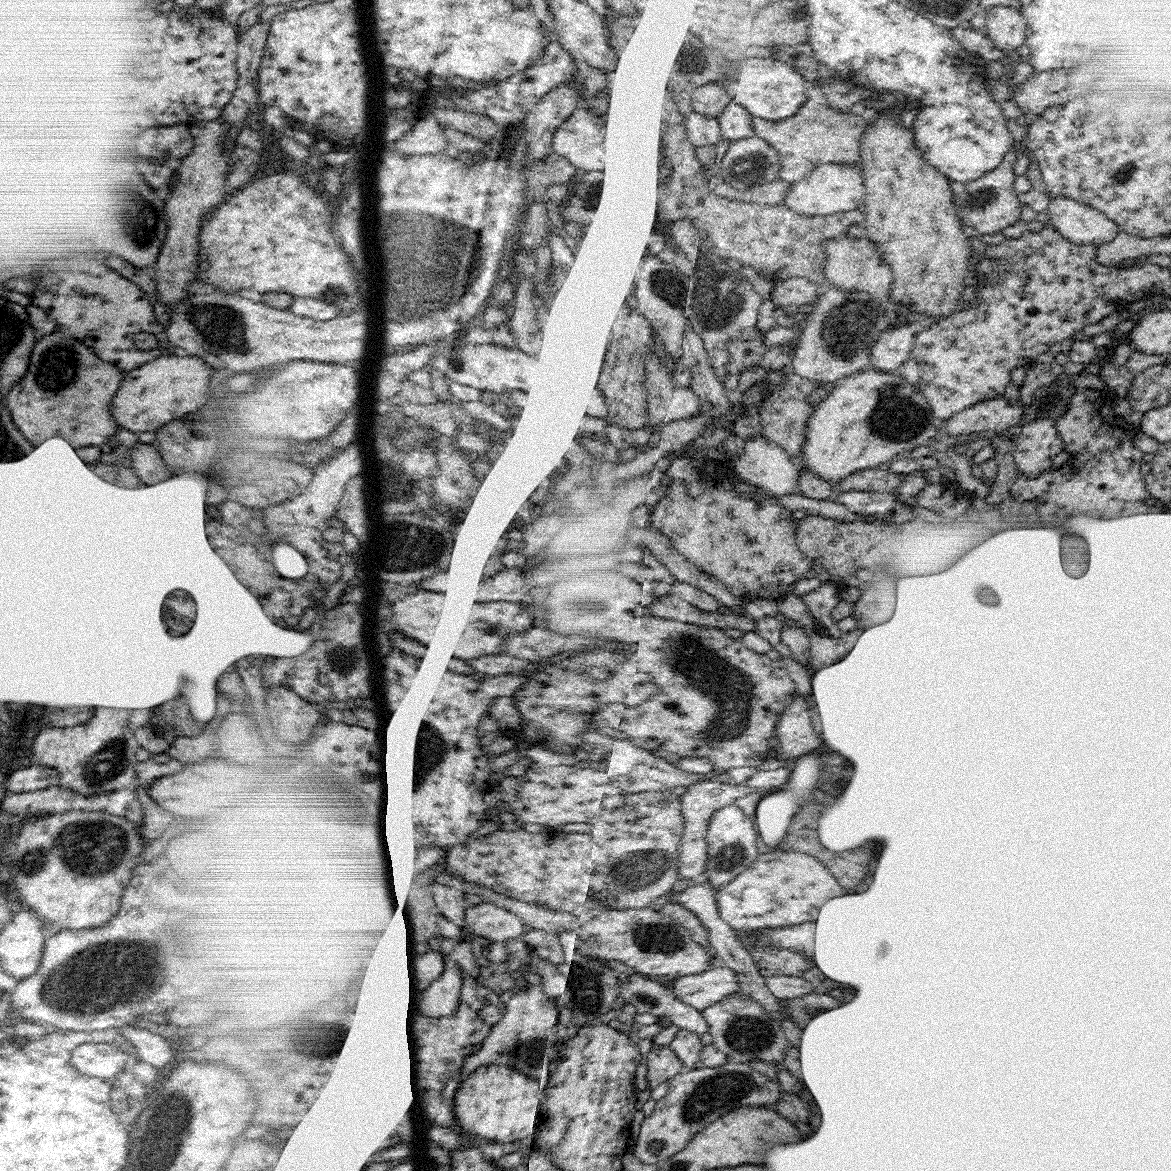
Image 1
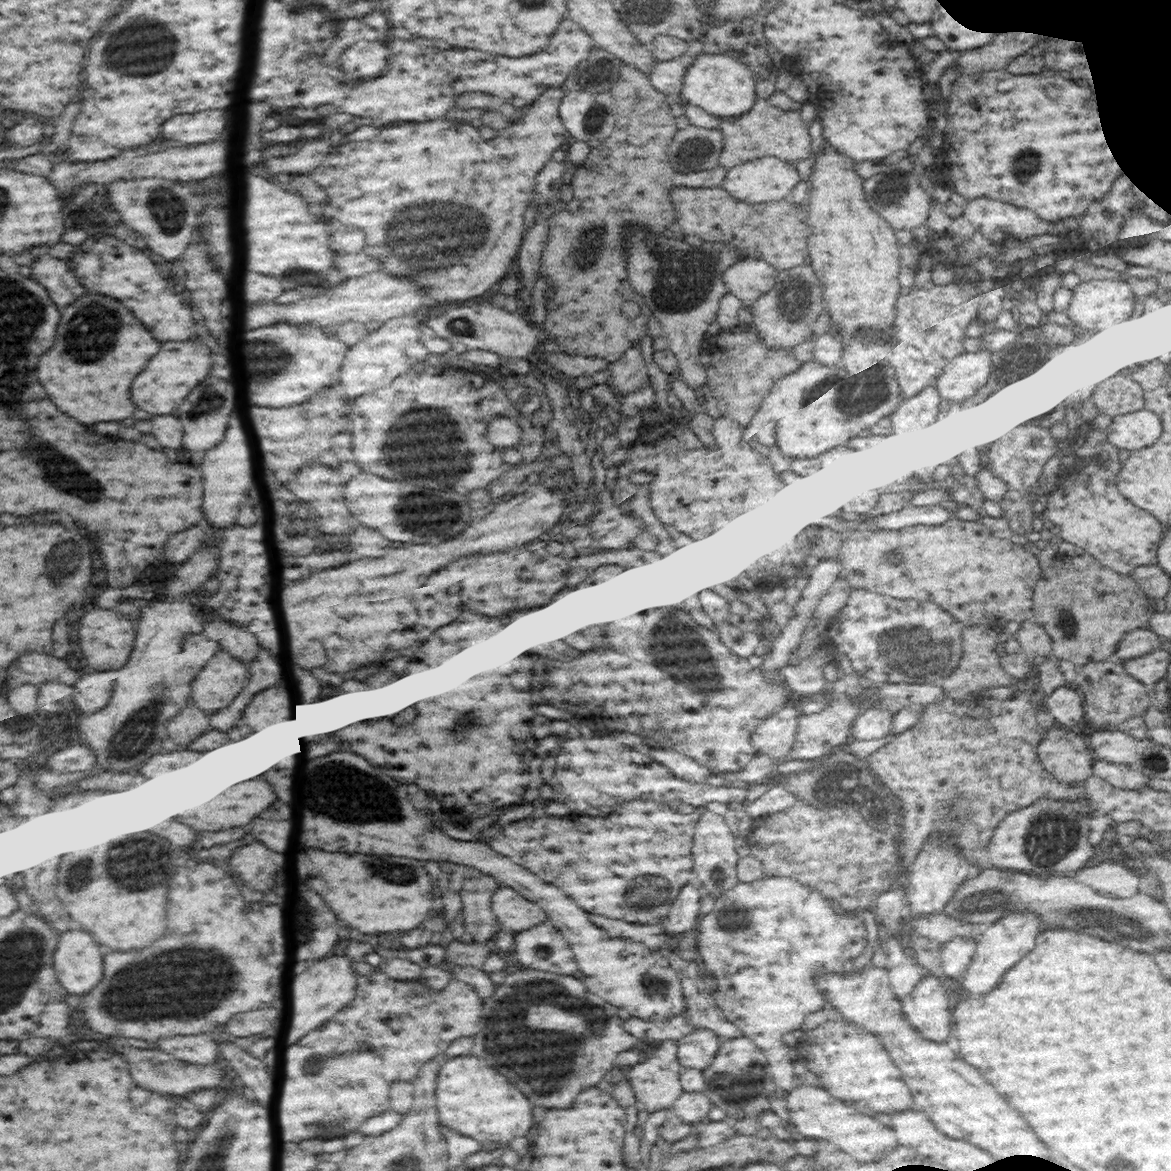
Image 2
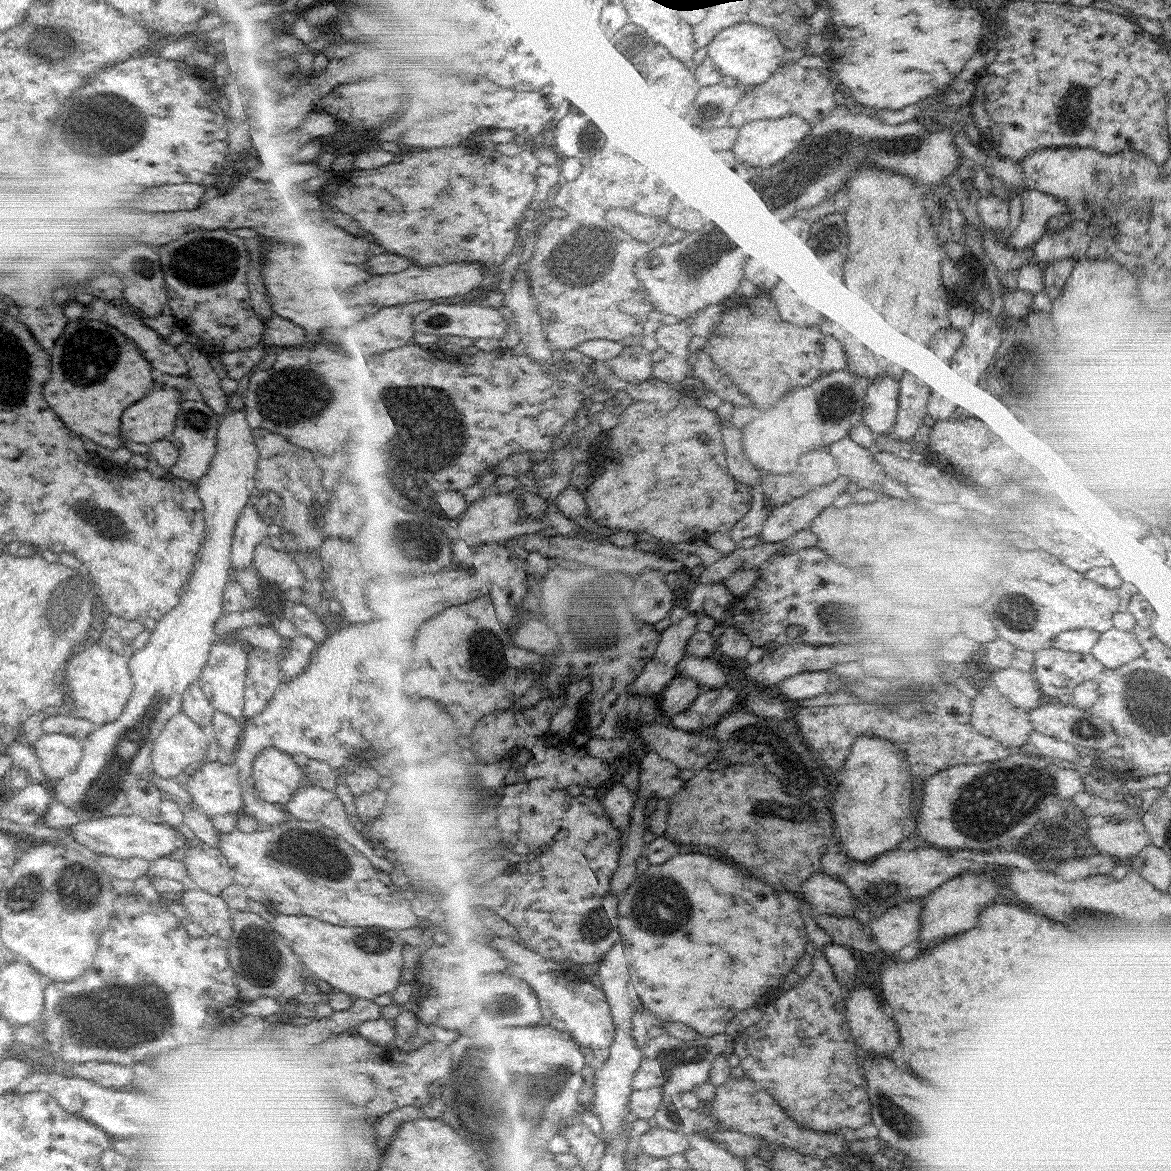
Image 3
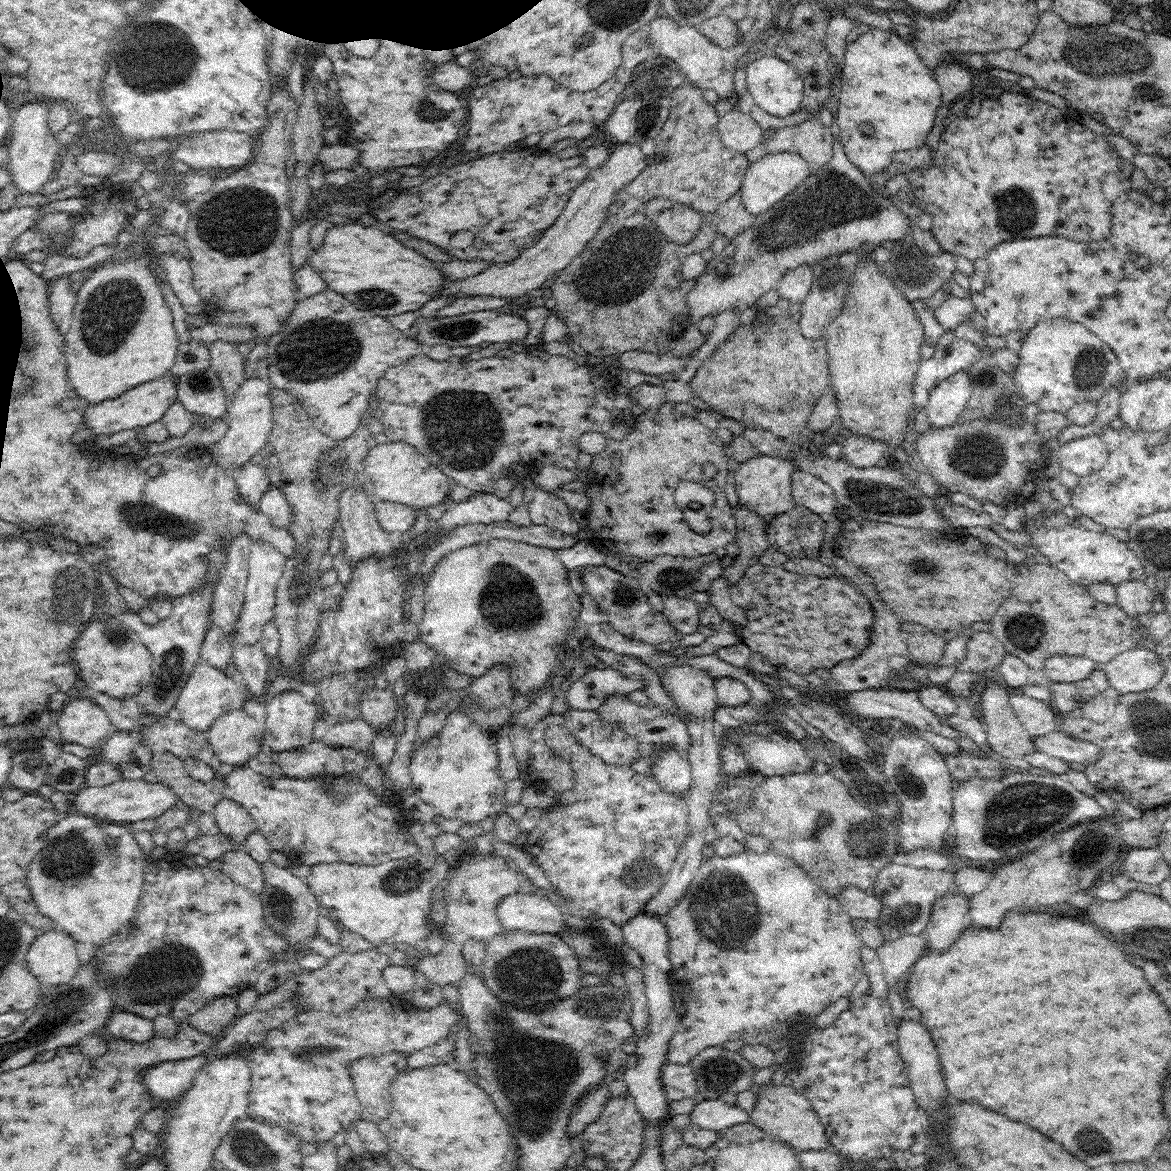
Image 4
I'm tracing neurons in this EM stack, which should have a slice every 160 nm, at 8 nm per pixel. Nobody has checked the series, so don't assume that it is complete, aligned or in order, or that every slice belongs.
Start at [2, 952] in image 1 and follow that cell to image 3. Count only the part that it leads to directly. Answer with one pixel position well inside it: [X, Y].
[20, 993]

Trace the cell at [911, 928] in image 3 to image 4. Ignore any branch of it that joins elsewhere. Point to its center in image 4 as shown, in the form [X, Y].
[949, 915]

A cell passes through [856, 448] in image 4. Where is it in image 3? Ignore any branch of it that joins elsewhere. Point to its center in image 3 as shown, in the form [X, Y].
[880, 406]

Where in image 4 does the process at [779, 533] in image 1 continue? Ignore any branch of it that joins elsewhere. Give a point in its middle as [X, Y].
[632, 504]

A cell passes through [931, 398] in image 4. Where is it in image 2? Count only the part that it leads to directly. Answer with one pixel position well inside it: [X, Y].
[961, 378]

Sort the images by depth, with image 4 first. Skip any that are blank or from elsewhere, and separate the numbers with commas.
4, 3, 2, 1

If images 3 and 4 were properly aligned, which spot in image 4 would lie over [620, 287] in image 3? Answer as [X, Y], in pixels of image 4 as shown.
[657, 296]

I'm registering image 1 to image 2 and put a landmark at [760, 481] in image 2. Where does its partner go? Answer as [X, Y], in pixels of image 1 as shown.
[774, 521]

